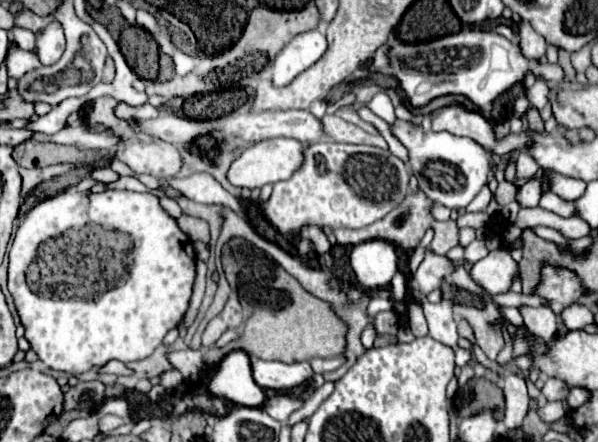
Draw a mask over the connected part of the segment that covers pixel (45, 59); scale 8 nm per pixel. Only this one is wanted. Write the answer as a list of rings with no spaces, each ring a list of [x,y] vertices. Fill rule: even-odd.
[[[52,19],[38,35],[36,35],[36,55],[42,65],[54,65],[64,53],[64,31],[62,25]]]

